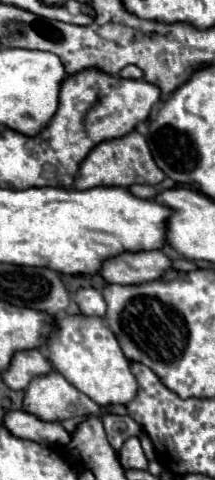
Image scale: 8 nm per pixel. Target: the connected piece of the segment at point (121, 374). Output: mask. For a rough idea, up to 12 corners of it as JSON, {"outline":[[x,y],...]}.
{"outline":[[101,318],[57,320],[45,354],[99,406],[139,384]]}

